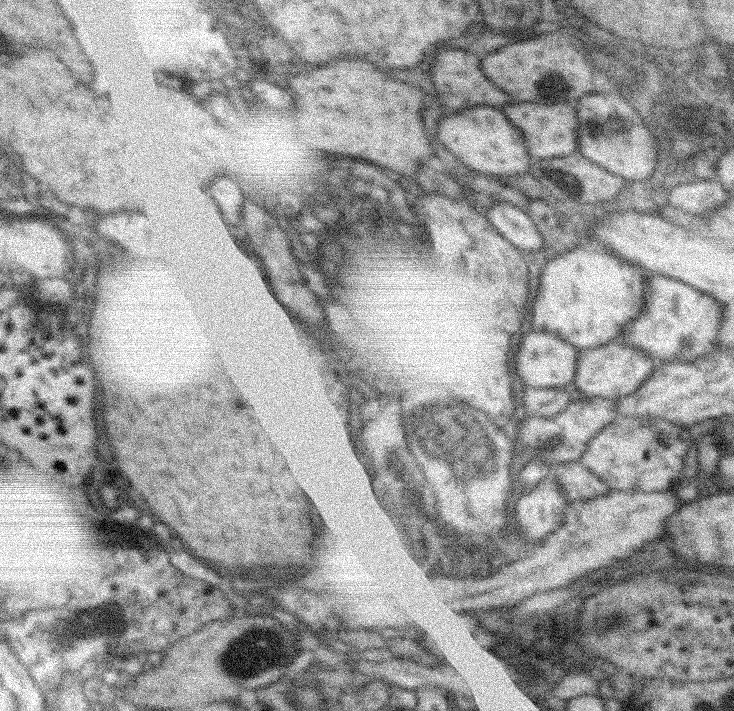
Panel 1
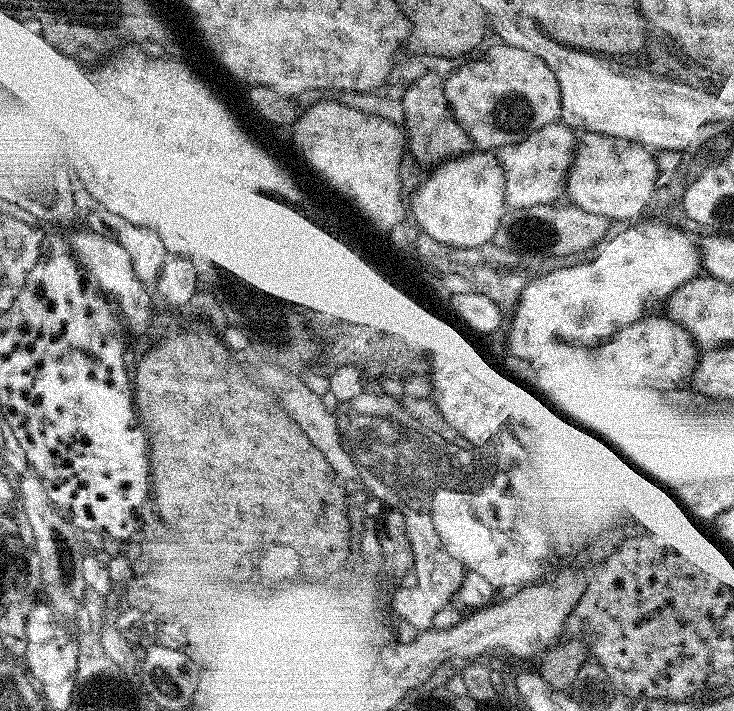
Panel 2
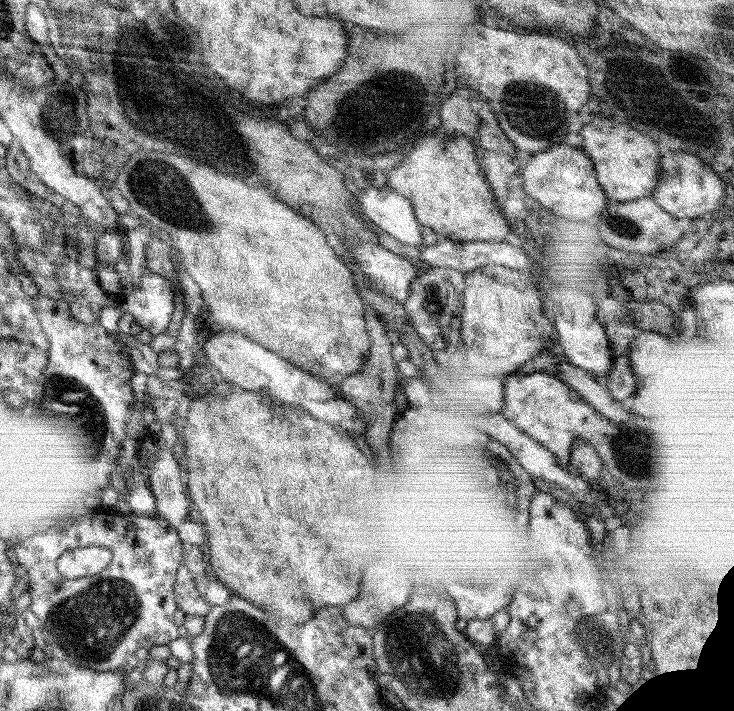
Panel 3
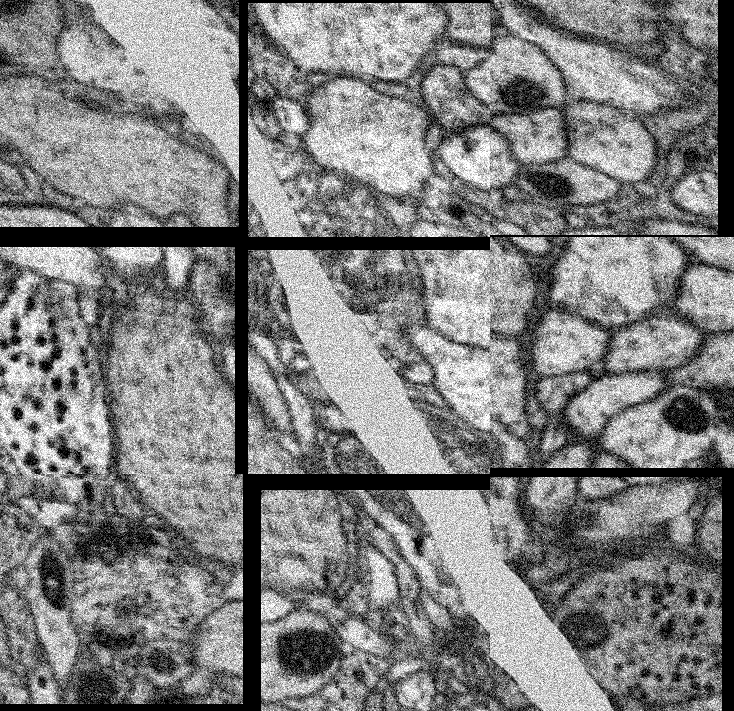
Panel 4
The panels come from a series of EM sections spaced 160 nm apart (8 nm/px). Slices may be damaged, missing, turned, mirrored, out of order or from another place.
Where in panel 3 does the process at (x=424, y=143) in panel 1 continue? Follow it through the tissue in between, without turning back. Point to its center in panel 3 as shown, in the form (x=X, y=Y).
(x=448, y=191)

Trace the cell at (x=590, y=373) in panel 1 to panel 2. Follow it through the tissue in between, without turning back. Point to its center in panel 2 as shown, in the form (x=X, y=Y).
(x=654, y=354)

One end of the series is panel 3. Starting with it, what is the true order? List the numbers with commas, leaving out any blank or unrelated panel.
3, 2, 4, 1

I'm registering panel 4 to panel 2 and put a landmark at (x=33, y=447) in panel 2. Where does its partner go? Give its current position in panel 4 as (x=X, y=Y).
(x=19, y=438)

